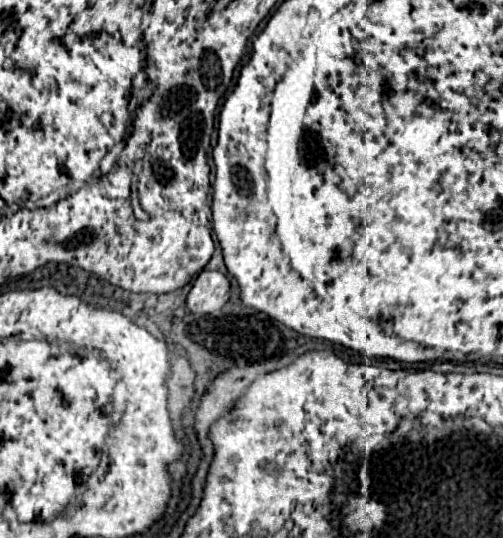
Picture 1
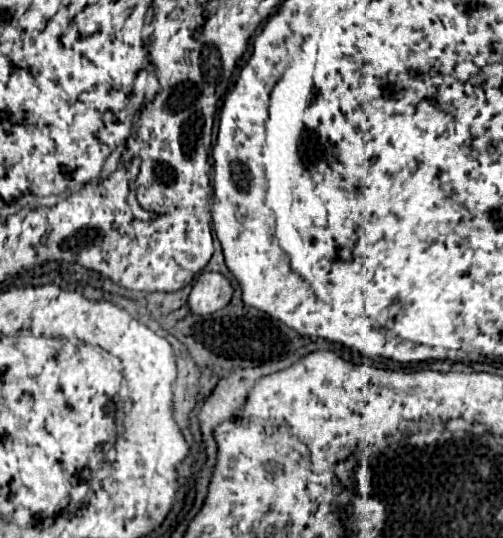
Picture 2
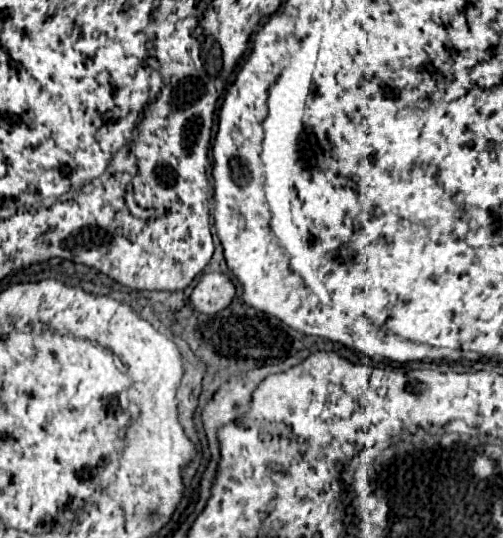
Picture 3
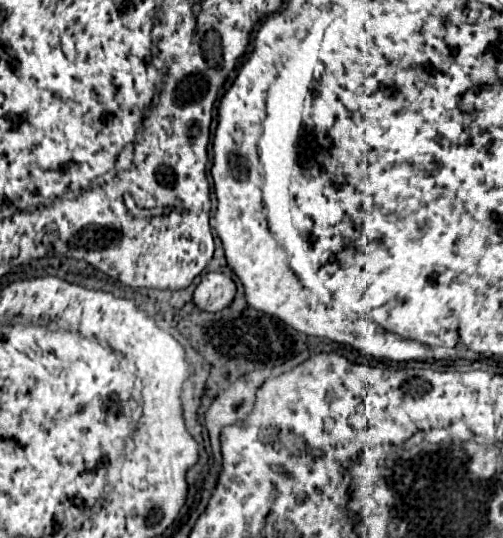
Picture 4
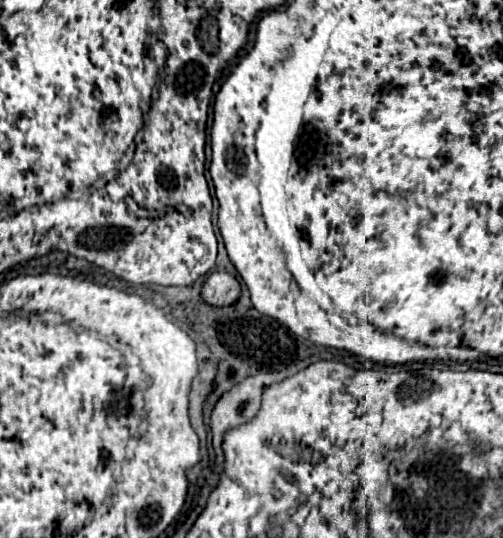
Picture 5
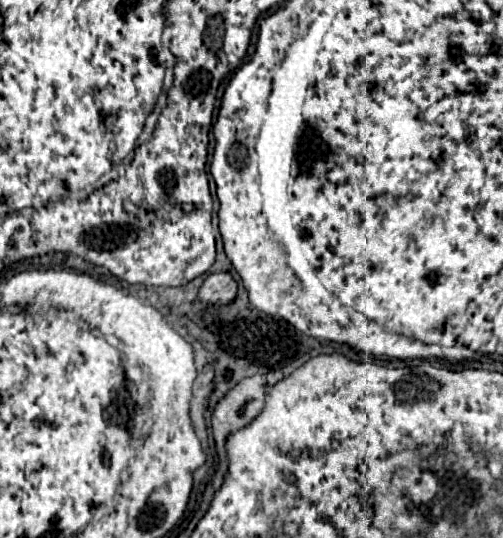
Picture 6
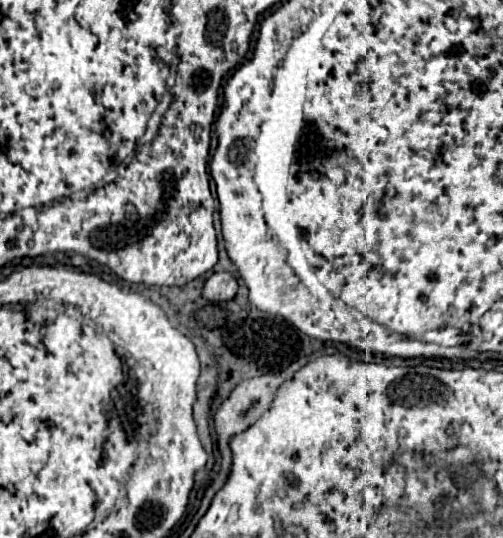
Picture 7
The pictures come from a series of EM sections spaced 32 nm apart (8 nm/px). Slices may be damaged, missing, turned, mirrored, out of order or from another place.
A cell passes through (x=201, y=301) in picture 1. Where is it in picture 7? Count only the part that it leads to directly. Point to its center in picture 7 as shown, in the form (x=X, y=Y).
(x=222, y=287)

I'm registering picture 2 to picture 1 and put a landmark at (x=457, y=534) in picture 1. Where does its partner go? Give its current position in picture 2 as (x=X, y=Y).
(x=457, y=534)

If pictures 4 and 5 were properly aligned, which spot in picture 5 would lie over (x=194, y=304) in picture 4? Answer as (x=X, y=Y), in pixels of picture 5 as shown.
(x=201, y=301)

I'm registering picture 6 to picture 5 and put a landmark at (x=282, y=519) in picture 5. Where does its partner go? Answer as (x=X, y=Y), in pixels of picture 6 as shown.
(x=280, y=517)

